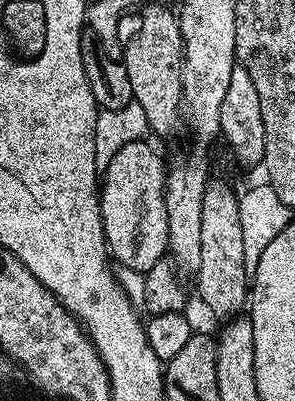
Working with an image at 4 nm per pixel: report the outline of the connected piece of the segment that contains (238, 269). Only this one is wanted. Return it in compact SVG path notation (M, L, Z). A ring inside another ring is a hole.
M216 179L210 180L203 191L203 220L199 271L195 275L201 301L220 319L233 319L246 308L251 292L251 275L243 263L243 226L239 219L238 190Z

